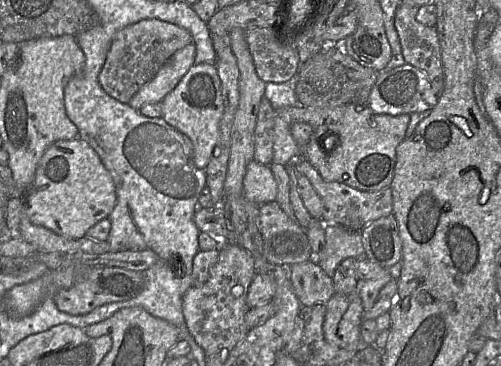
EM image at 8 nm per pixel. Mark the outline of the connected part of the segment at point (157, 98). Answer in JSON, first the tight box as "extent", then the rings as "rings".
{"extent":[128,42,196,111],"rings":[[[192,42],[177,51],[128,103],[139,111],[145,104],[160,103],[195,64],[196,47]]]}

